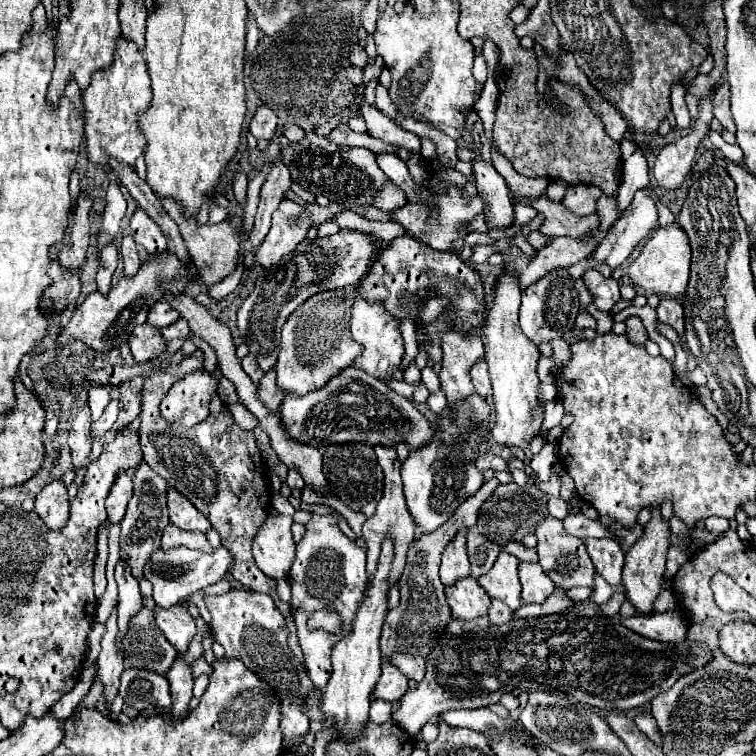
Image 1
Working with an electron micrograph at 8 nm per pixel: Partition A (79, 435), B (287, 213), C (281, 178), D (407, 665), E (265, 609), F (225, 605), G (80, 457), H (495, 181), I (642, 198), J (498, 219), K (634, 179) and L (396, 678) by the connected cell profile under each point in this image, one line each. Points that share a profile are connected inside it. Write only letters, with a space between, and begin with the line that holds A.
A G
B
C
D
E F
H J
I
K
L

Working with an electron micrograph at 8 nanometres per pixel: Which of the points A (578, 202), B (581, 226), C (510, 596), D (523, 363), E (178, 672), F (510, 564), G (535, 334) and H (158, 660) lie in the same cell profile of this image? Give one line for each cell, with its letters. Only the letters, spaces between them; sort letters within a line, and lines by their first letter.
A
B
C F
D
E
G
H

